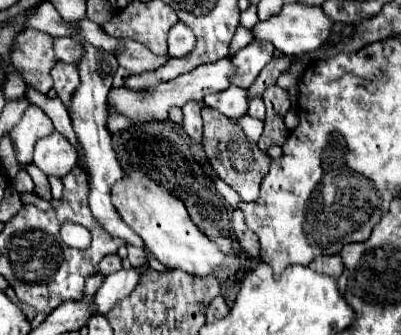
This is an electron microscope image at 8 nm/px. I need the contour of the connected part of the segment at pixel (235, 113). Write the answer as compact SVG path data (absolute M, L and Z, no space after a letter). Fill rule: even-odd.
M229 86L227 90L223 90L219 94L209 94L203 102L205 102L205 106L219 110L227 118L241 118L247 114L247 108L249 108L247 90L237 88L237 86Z

